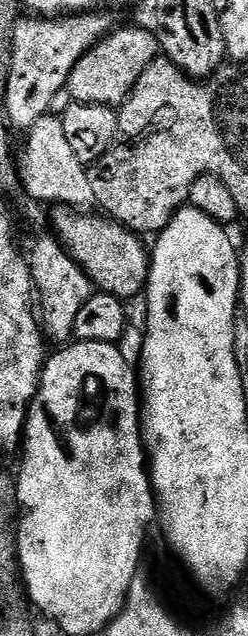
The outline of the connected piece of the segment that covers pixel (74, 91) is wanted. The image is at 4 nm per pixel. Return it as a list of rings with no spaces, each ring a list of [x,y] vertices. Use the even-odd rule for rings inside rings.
[[[119,29],[108,32],[102,41],[93,48],[73,67],[67,80],[67,88],[71,100],[85,105],[122,106],[131,96],[137,79],[141,79],[150,65],[160,56],[159,39],[154,32],[147,29]]]

